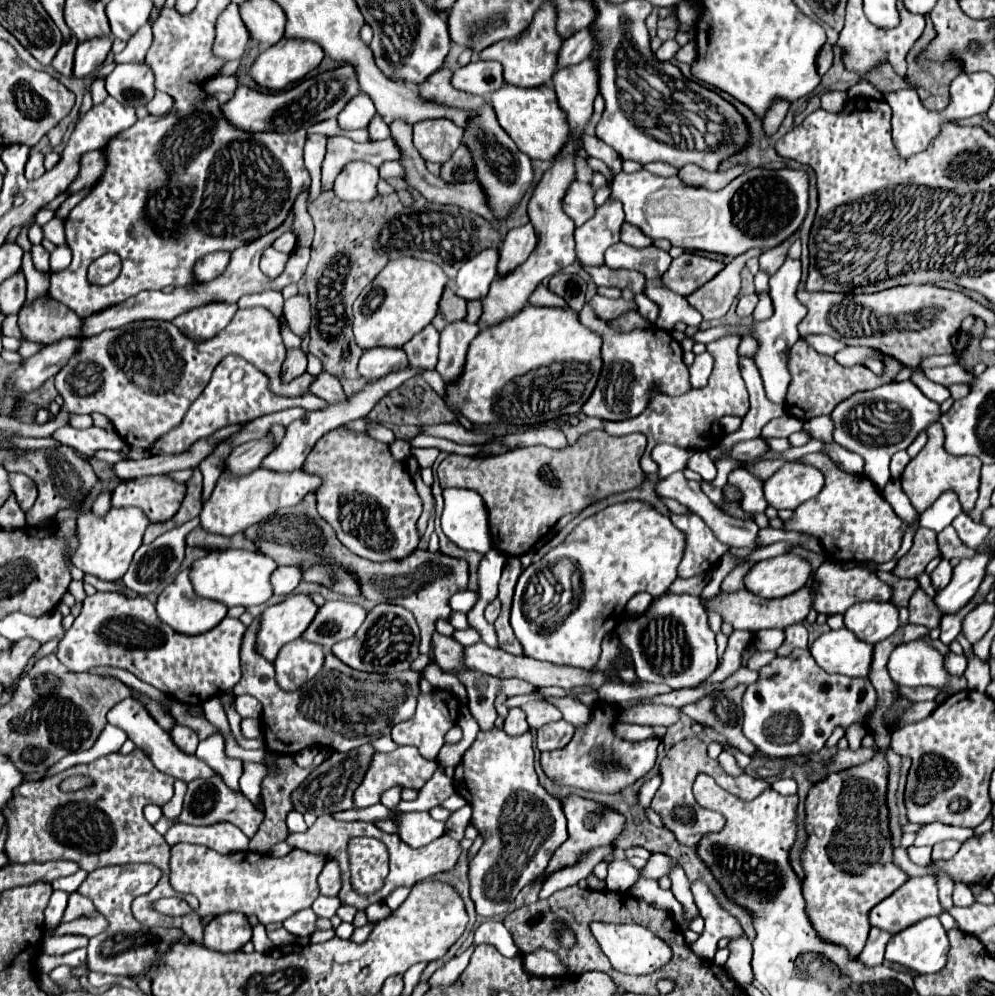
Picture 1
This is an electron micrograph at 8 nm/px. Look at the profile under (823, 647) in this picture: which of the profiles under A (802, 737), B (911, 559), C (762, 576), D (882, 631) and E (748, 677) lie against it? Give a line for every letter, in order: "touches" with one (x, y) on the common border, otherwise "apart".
A: touches (833, 673)
B: apart
C: apart
D: touches (857, 637)
E: apart

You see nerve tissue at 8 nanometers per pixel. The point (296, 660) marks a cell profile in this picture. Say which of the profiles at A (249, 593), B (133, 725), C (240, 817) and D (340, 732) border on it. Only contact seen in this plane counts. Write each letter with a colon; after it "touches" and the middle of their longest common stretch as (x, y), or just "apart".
A: apart
B: apart
C: apart
D: touches (301, 685)

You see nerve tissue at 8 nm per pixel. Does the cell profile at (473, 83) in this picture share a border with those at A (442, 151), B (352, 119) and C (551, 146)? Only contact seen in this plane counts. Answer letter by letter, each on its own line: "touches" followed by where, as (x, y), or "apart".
A: apart
B: apart
C: touches (496, 90)

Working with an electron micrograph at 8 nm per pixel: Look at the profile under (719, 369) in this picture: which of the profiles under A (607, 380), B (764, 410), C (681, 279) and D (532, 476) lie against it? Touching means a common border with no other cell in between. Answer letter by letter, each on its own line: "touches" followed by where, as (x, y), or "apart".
A: touches (638, 414)
B: touches (745, 386)
C: apart
D: touches (629, 433)

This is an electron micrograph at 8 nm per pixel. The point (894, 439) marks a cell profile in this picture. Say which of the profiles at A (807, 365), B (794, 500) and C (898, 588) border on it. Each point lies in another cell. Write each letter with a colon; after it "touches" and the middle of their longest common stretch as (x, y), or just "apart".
A: touches (859, 391)
B: apart
C: apart

